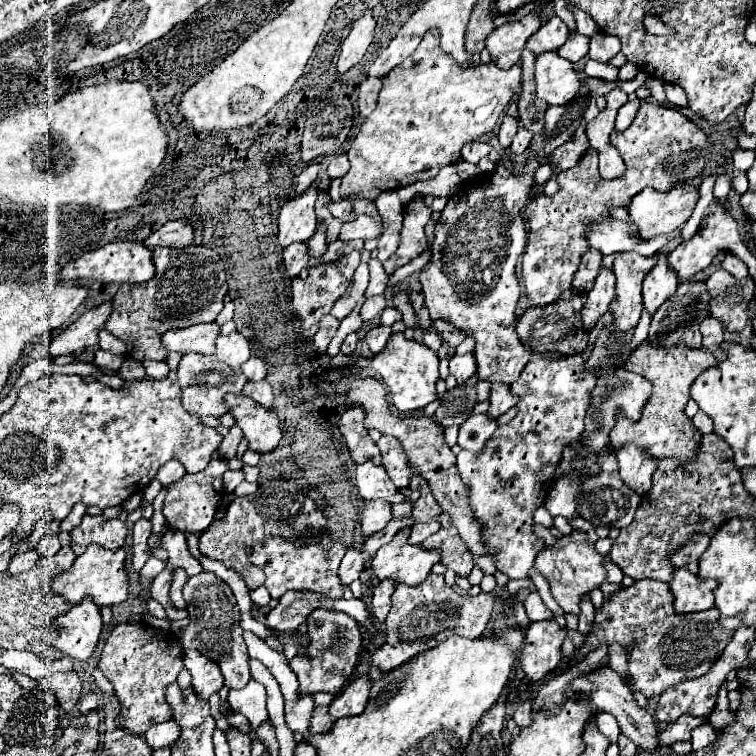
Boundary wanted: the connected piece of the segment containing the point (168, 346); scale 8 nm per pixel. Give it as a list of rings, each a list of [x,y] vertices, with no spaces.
[[[215,322],[195,324],[189,328],[165,332],[161,336],[161,346],[167,350],[167,354],[171,354],[171,352],[213,354],[213,342],[217,336],[219,336],[219,326]]]

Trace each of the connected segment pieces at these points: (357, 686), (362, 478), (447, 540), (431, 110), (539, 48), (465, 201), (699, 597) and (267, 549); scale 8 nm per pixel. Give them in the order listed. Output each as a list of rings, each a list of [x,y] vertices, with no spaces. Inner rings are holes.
[[[359,676],[349,682],[349,686],[335,696],[335,700],[329,706],[329,716],[331,718],[341,718],[341,716],[355,716],[361,714],[365,708],[365,702],[369,698],[371,684],[367,682],[367,676]]]
[[[365,462],[357,466],[357,490],[365,500],[381,498],[389,504],[401,502],[403,494],[393,486],[383,466],[375,466],[373,462]]]
[[[439,516],[441,528],[431,536],[433,540],[425,540],[421,546],[425,550],[439,550],[441,552],[441,564],[449,570],[455,570],[457,576],[469,576],[473,568],[473,554],[467,550],[465,542],[457,536],[453,526],[449,526],[449,516]]]
[[[437,28],[429,30],[423,36],[417,50],[383,78],[383,88],[379,92],[377,106],[363,120],[359,134],[355,136],[351,148],[347,150],[351,168],[341,178],[341,196],[359,196],[375,200],[375,196],[383,190],[397,190],[401,186],[433,178],[443,166],[451,164],[459,156],[463,144],[473,142],[495,128],[501,112],[505,110],[513,94],[519,92],[519,84],[521,84],[519,64],[511,66],[509,70],[503,70],[493,62],[479,64],[475,68],[463,68],[457,62],[453,62],[449,54],[439,50]]]
[[[553,16],[549,18],[525,44],[527,50],[531,50],[533,54],[541,54],[541,52],[549,52],[549,50],[559,50],[559,46],[567,40],[567,24]]]
[[[579,94],[565,106],[549,106],[545,112],[545,130],[535,134],[527,150],[527,160],[521,172],[509,172],[497,166],[485,180],[467,180],[459,186],[457,194],[449,198],[435,224],[435,240],[431,246],[431,260],[419,272],[421,292],[425,306],[433,316],[441,316],[457,330],[467,332],[481,344],[477,360],[477,378],[491,384],[511,384],[519,378],[521,370],[531,358],[531,352],[521,346],[513,322],[517,318],[517,300],[521,294],[515,278],[515,264],[525,248],[525,220],[523,210],[533,200],[533,178],[541,166],[541,158],[549,156],[557,146],[571,142],[581,126],[583,112],[591,96]],[[471,288],[481,288],[477,296],[465,296]]]
[[[677,568],[669,580],[675,612],[689,614],[713,608],[713,586],[717,586],[717,582],[699,582],[689,570]]]
[[[307,530],[295,542],[287,540],[283,536],[265,538],[261,542],[255,542],[253,546],[247,548],[247,558],[251,564],[259,566],[265,572],[265,588],[269,590],[271,598],[281,598],[289,590],[317,592],[317,594],[329,596],[329,598],[343,598],[343,592],[347,586],[341,584],[337,570],[339,570],[339,562],[345,552],[347,552],[347,546],[333,534],[319,532],[319,530]],[[323,538],[329,538],[329,542],[331,542],[329,550],[323,548],[323,544],[321,544]]]

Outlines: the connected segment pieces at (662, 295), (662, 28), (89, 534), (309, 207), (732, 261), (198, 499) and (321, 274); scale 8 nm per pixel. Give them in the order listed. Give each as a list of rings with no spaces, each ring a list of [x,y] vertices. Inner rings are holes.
[[[657,252],[655,260],[657,262],[653,270],[649,270],[643,280],[643,304],[649,310],[649,314],[653,314],[675,292],[679,284],[677,272],[673,272],[673,268],[669,266],[667,254]]]
[[[647,12],[647,14],[645,14],[643,24],[645,24],[645,30],[647,30],[647,32],[651,32],[651,34],[659,34],[659,36],[673,36],[673,26],[669,26],[669,24],[661,22],[661,18],[659,18],[657,14]]]
[[[85,516],[81,526],[77,526],[71,532],[71,548],[75,550],[75,554],[81,554],[87,542],[95,542],[103,548],[117,550],[123,546],[127,534],[129,534],[129,528],[121,520],[101,520],[99,522],[93,516]],[[75,546],[83,546],[83,548],[75,548]]]
[[[311,186],[297,198],[289,200],[279,212],[279,246],[287,248],[293,242],[309,240],[317,230],[315,218],[315,200],[317,200],[317,186]]]
[[[727,254],[725,260],[721,262],[721,266],[723,266],[731,276],[735,276],[737,280],[741,280],[741,278],[747,276],[747,266],[745,266],[737,256],[733,256],[733,254]]]
[[[215,452],[207,468],[199,474],[185,474],[179,482],[167,486],[167,496],[163,502],[163,516],[167,518],[169,528],[181,532],[203,532],[215,518],[219,500],[221,500],[221,476],[227,470],[227,462]]]
[[[351,252],[347,256],[341,256],[337,262],[327,262],[327,264],[319,264],[319,266],[311,268],[309,276],[305,280],[293,280],[291,282],[291,304],[293,304],[293,310],[295,310],[299,322],[303,324],[305,330],[315,326],[313,334],[317,332],[317,322],[323,318],[323,314],[331,312],[333,304],[347,290],[351,276],[353,276],[355,268],[359,266],[359,262],[361,262],[361,254]]]

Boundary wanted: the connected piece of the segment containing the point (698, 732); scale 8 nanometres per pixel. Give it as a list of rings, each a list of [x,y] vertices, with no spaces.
[[[707,724],[707,726],[697,726],[693,730],[693,736],[691,736],[691,742],[693,742],[693,750],[699,750],[703,746],[711,746],[713,740],[717,738],[717,732]]]

